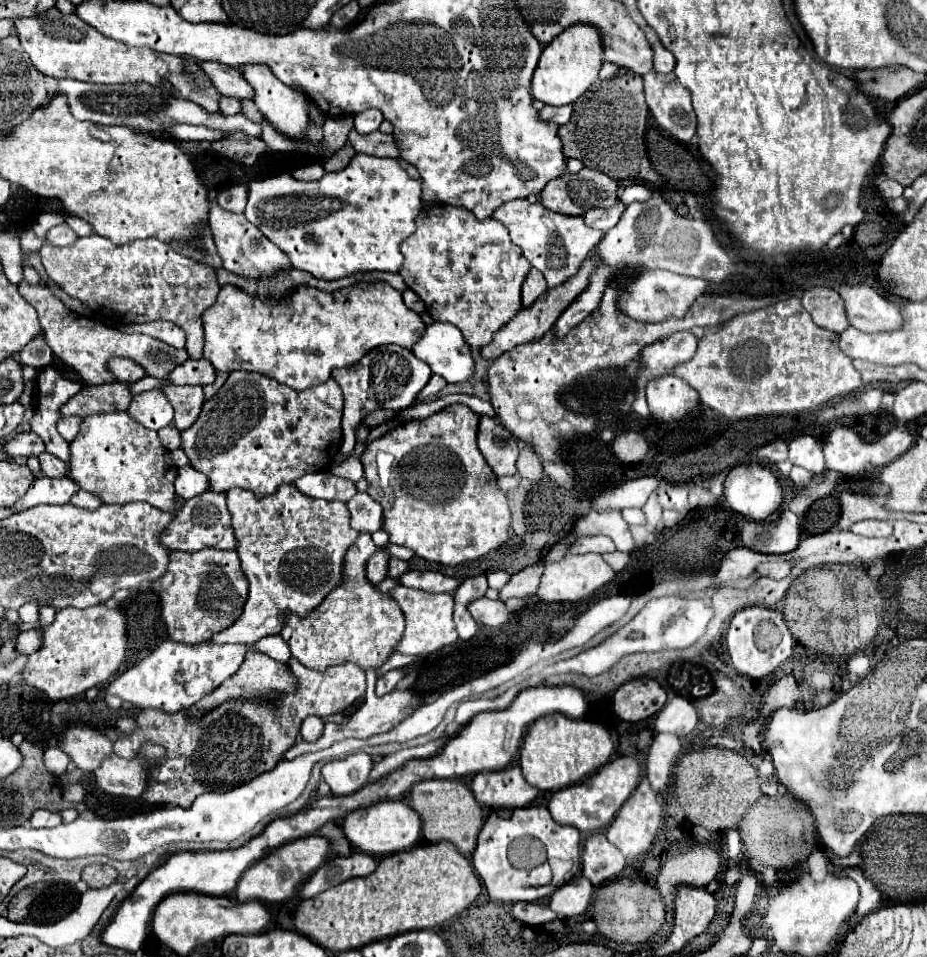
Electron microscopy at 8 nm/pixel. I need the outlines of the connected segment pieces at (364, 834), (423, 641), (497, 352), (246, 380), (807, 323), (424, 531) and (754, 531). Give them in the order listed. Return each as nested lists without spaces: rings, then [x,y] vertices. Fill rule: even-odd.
[[[400,799],[380,801],[376,805],[348,813],[342,829],[344,829],[346,839],[356,849],[360,849],[362,853],[368,853],[372,857],[376,857],[376,855],[386,857],[386,855],[394,855],[398,851],[406,851],[418,843],[418,839],[420,839],[420,817],[418,817],[418,813],[412,811],[412,807],[408,807],[406,801],[400,801]]]
[[[398,585],[390,597],[396,599],[396,603],[400,605],[404,617],[406,617],[406,631],[400,639],[400,643],[396,645],[398,653],[404,655],[424,655],[424,653],[434,653],[446,645],[452,645],[458,639],[454,621],[452,621],[452,607],[454,607],[454,599],[448,593],[426,593],[420,589],[410,589],[404,585]]]
[[[588,257],[588,259],[582,263],[582,267],[580,267],[580,271],[578,271],[576,277],[572,277],[570,281],[566,281],[564,285],[560,285],[560,287],[556,287],[556,289],[548,289],[538,301],[534,301],[534,305],[520,309],[520,313],[518,313],[508,325],[504,325],[504,329],[498,329],[498,331],[496,331],[496,337],[494,337],[484,349],[480,349],[480,355],[482,355],[484,359],[490,359],[490,361],[492,361],[492,359],[498,359],[500,355],[512,351],[516,345],[522,345],[522,343],[540,339],[546,331],[552,329],[552,325],[554,325],[556,319],[560,317],[560,313],[576,299],[576,295],[582,293],[582,289],[588,285],[588,277],[590,277],[590,273],[592,273],[594,267],[596,267],[596,259],[594,259],[594,257]]]
[[[232,371],[218,393],[202,407],[196,423],[182,433],[182,449],[196,471],[202,471],[210,479],[212,491],[228,491],[232,487],[248,489],[256,497],[264,497],[276,491],[282,483],[292,483],[304,473],[328,471],[330,461],[342,445],[342,405],[344,397],[336,381],[328,379],[324,385],[314,385],[296,393],[270,377],[252,371]]]
[[[788,297],[784,301],[778,301],[778,303],[772,303],[764,309],[758,309],[758,311],[750,311],[750,313],[744,313],[744,315],[736,315],[734,319],[730,319],[728,323],[724,323],[716,333],[708,333],[704,339],[700,339],[698,343],[698,351],[696,355],[688,361],[688,363],[682,363],[674,369],[674,375],[682,377],[684,381],[688,381],[698,393],[700,393],[700,399],[704,405],[716,409],[718,413],[730,417],[730,419],[746,419],[746,417],[758,417],[758,415],[792,415],[792,413],[800,413],[800,411],[806,411],[806,409],[816,409],[828,401],[834,401],[834,399],[840,399],[852,391],[856,391],[862,381],[860,381],[860,373],[852,367],[852,359],[848,355],[844,355],[844,351],[840,349],[838,345],[838,333],[832,333],[832,331],[826,331],[822,327],[818,327],[810,313],[802,307],[800,299],[798,297]]]
[[[450,405],[426,419],[408,421],[402,427],[390,429],[386,435],[368,443],[360,461],[364,465],[364,477],[368,479],[368,495],[374,497],[384,509],[384,531],[390,535],[390,543],[412,549],[418,557],[426,561],[436,561],[442,565],[460,565],[484,557],[486,553],[498,549],[508,541],[510,529],[510,509],[506,493],[498,489],[496,475],[484,461],[476,445],[478,415],[466,405]],[[390,451],[394,455],[394,465],[390,473],[388,487],[380,485],[376,469],[376,453]]]
[[[784,507],[774,519],[748,521],[740,531],[740,539],[760,553],[790,553],[800,543],[800,519]]]

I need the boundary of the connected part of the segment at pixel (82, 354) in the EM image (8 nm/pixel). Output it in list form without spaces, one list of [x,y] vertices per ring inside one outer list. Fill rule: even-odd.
[[[20,283],[18,285],[20,295],[34,305],[34,309],[38,311],[38,319],[40,325],[44,329],[44,339],[48,343],[48,347],[52,349],[54,357],[60,359],[66,367],[74,369],[82,383],[92,385],[92,383],[108,383],[108,369],[106,363],[110,357],[128,357],[132,361],[136,361],[140,367],[144,367],[146,375],[156,377],[156,379],[166,379],[168,373],[184,363],[188,359],[188,351],[186,349],[172,349],[166,343],[152,339],[148,335],[138,335],[138,333],[122,333],[117,328],[110,327],[104,323],[98,323],[90,317],[76,315],[70,309],[64,307],[64,303],[60,299],[54,297],[54,293],[46,287],[46,285],[28,285],[28,283]]]

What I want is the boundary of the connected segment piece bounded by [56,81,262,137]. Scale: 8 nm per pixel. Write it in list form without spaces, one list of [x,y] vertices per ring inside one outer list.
[[[60,81],[56,93],[66,93],[70,111],[80,121],[90,121],[98,125],[126,125],[142,133],[164,133],[172,125],[204,125],[210,129],[220,129],[226,133],[244,133],[250,137],[262,135],[262,125],[250,121],[244,115],[224,115],[220,111],[208,113],[204,107],[192,101],[180,101],[180,97],[164,97],[164,89],[152,85],[88,85],[82,81]]]

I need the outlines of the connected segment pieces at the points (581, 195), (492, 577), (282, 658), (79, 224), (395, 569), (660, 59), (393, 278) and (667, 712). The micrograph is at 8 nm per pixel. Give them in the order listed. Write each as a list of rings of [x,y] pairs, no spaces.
[[[584,169],[578,175],[552,179],[540,193],[540,203],[564,215],[584,215],[594,207],[610,207],[616,201],[618,183],[596,169]]]
[[[494,571],[494,573],[490,573],[488,575],[488,585],[492,587],[492,589],[502,589],[502,585],[506,585],[506,581],[508,581],[508,573],[506,571]]]
[[[268,635],[268,637],[252,643],[252,647],[266,653],[266,655],[270,655],[272,659],[276,659],[280,663],[286,663],[292,657],[288,645],[284,645],[284,639],[280,635]]]
[[[66,215],[64,221],[66,221],[68,225],[72,225],[72,229],[76,231],[78,237],[84,237],[84,235],[92,235],[92,233],[94,233],[94,229],[92,229],[84,219],[78,219],[78,217],[74,217],[74,215]]]
[[[390,559],[390,565],[388,565],[388,577],[392,577],[394,581],[400,579],[402,573],[408,571],[408,563],[406,561],[400,561],[400,559]]]
[[[656,41],[656,45],[652,45],[652,49],[654,49],[654,71],[658,71],[658,73],[672,71],[676,65],[674,55],[668,49],[664,49],[660,45],[660,41]]]
[[[382,273],[380,279],[382,279],[384,283],[388,283],[390,287],[394,287],[396,291],[400,291],[400,293],[402,293],[404,289],[408,289],[408,285],[404,283],[404,279],[402,279],[400,275],[396,275],[396,273],[390,273],[390,275],[388,275],[388,273]]]
[[[674,697],[670,703],[656,717],[656,731],[658,733],[672,733],[676,737],[686,737],[694,731],[698,723],[698,713],[690,701],[684,697]]]

